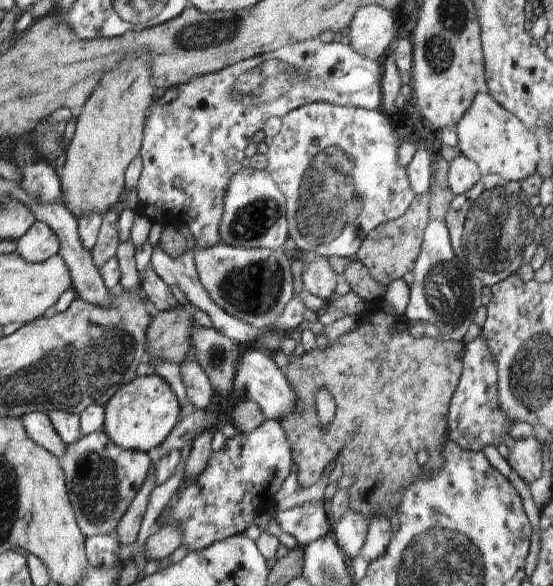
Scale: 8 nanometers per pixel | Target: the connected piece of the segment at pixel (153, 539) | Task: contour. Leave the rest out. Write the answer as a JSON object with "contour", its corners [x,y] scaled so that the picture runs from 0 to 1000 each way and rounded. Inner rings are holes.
{"contour":[[[300,896],[275,908],[259,930],[262,952],[271,956],[297,956],[304,952],[325,930],[329,910],[324,896]]]}

